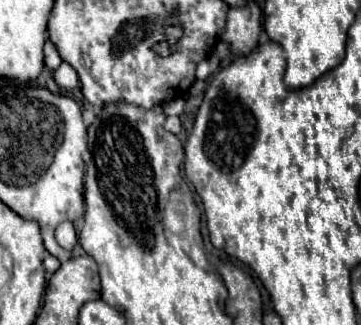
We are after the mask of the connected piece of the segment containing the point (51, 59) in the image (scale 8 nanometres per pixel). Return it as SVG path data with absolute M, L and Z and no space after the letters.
M45 41L45 65L49 71L57 71L57 67L63 63L63 59L59 57L55 45L51 41Z

